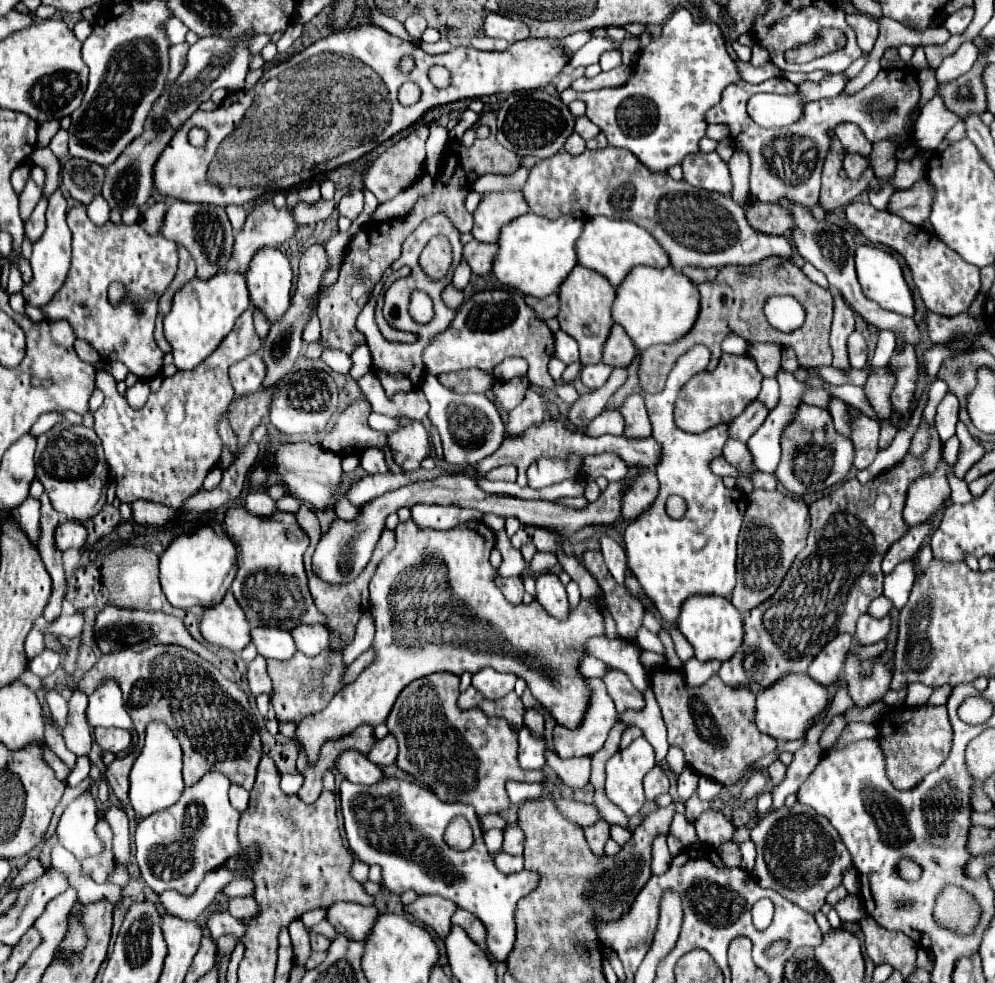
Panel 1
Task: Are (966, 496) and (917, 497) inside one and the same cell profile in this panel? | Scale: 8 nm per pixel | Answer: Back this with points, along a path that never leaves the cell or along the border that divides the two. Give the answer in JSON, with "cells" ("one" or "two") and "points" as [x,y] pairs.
{"cells":"two","points":[[948,503],[951,494],[951,489],[947,479],[947,469],[949,466]]}

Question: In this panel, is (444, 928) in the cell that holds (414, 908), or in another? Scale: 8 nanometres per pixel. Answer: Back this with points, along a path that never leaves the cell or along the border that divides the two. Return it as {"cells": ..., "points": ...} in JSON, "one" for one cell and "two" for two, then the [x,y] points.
{"cells":"one","points":[[429,919]]}

